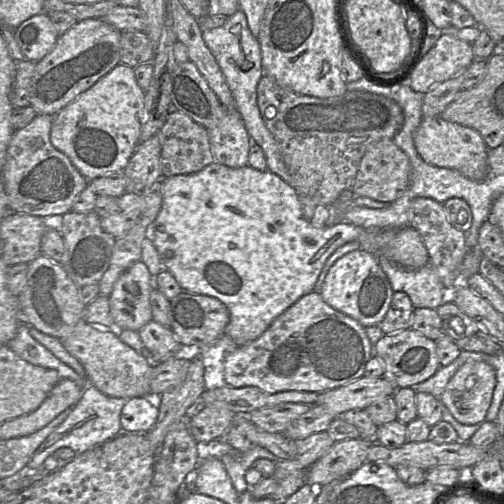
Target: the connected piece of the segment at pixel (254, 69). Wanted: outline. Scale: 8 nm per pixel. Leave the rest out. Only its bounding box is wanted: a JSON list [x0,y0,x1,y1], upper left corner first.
[202,9,289,184]

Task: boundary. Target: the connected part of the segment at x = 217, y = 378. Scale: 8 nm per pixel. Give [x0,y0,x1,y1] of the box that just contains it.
[183,335,237,390]

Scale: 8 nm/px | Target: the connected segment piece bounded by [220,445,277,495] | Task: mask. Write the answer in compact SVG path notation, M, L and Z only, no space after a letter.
M254 445L251 450L241 455L220 455L220 460L223 462L231 482L239 495L250 489L245 480L245 474L254 465L254 462L260 458L273 461L277 459L270 451L257 445Z

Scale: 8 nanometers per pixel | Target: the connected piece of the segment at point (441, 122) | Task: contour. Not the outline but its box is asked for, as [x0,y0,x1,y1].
[413,116,488,181]

